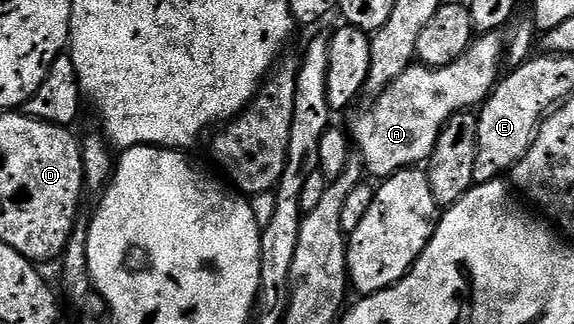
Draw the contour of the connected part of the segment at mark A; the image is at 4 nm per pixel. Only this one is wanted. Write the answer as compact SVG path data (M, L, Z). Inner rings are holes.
M483 33L468 47L467 52L457 61L447 67L425 67L413 65L397 77L380 95L370 100L371 107L367 107L349 126L349 138L357 152L358 158L363 160L363 170L368 176L376 175L376 180L388 179L398 171L418 168L426 164L431 158L433 149L437 145L437 137L443 132L443 127L453 117L462 111L478 108L495 89L501 78L499 66L505 63L505 43L495 33Z

